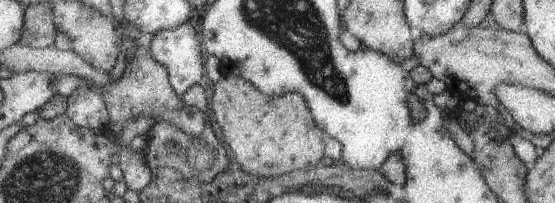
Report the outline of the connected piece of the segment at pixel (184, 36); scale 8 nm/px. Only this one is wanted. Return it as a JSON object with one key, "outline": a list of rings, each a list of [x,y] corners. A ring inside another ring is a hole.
{"outline":[[[189,22],[181,24],[177,28],[171,30],[163,30],[155,33],[153,40],[149,45],[153,58],[163,64],[169,72],[171,86],[174,87],[175,92],[179,96],[183,96],[192,86],[201,85],[203,77],[205,76],[205,49],[197,40],[195,28]]]}

